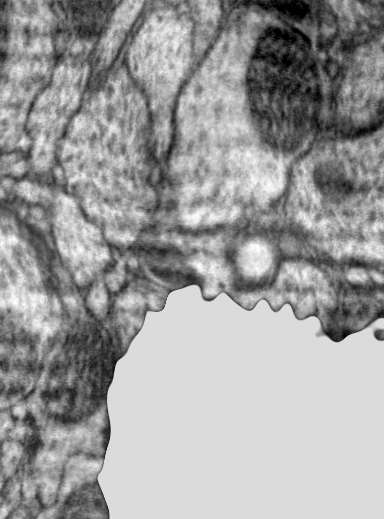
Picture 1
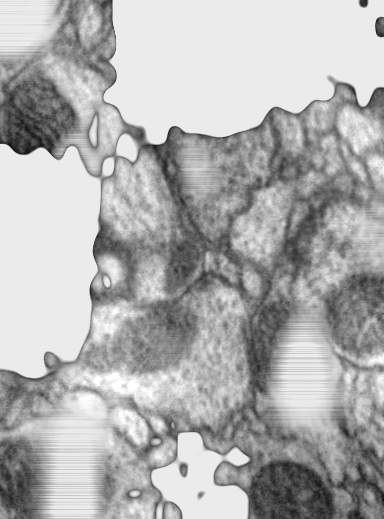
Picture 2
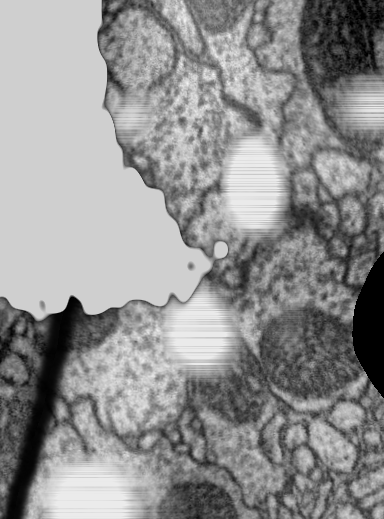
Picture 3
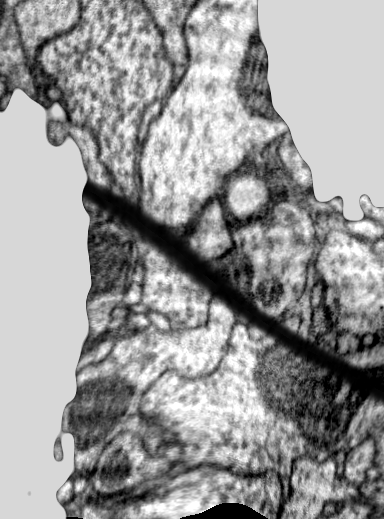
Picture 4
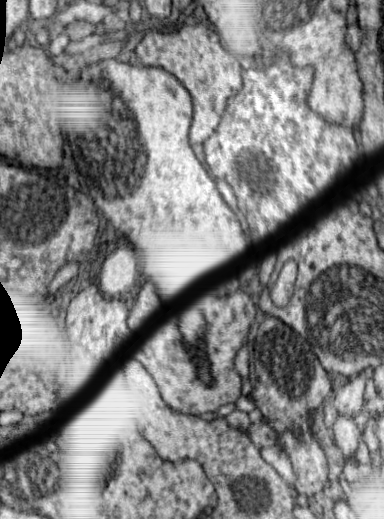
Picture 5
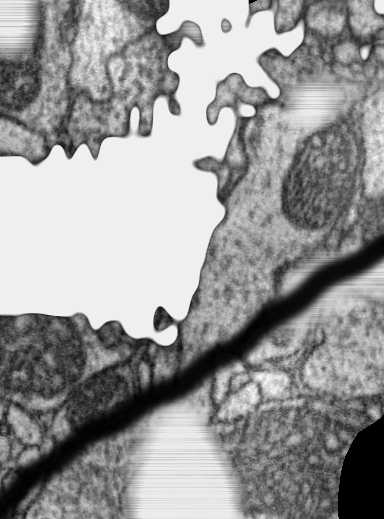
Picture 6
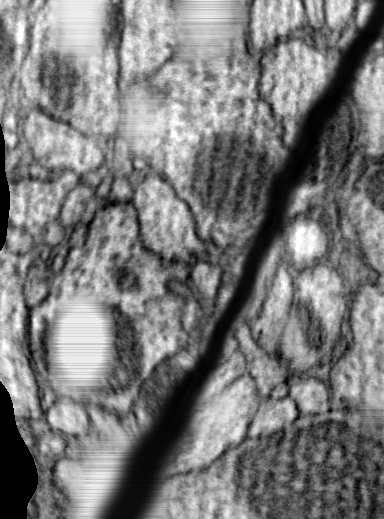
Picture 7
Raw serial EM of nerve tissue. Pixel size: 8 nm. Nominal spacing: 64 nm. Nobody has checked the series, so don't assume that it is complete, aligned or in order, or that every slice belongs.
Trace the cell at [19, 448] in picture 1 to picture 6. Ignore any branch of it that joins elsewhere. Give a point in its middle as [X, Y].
[21, 425]

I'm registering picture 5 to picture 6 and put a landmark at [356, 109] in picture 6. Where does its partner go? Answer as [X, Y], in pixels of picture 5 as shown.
[72, 73]

